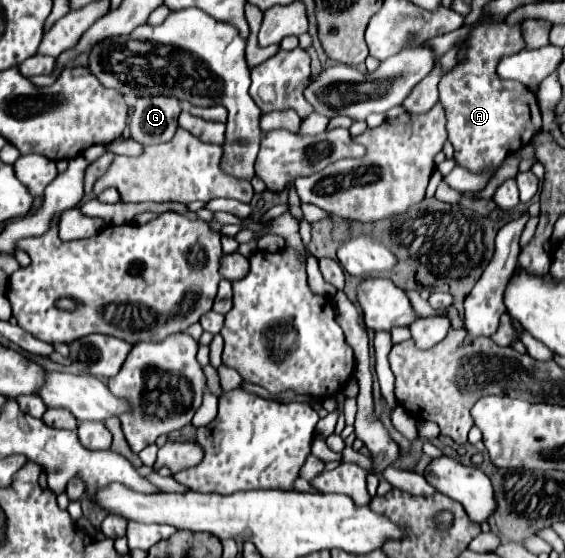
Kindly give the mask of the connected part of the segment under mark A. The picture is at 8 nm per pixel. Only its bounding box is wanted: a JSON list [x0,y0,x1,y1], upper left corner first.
[439,23,541,173]

